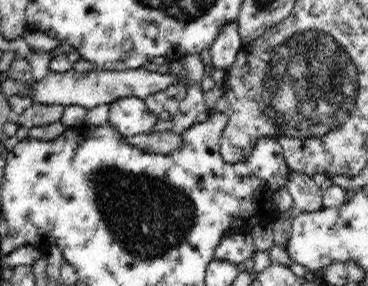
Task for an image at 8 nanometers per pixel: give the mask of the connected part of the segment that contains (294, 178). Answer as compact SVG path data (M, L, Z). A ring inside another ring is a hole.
M289 169L285 189L293 199L295 212L317 211L321 209L322 190L311 176Z

